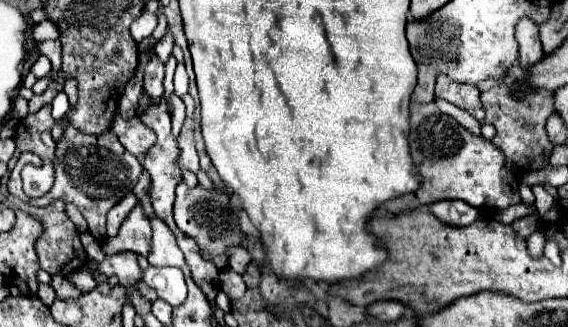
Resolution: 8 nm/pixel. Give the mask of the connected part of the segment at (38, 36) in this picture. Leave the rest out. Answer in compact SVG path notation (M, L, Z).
M42 20L40 24L32 26L32 40L34 42L44 42L44 40L58 40L60 32L50 20Z

